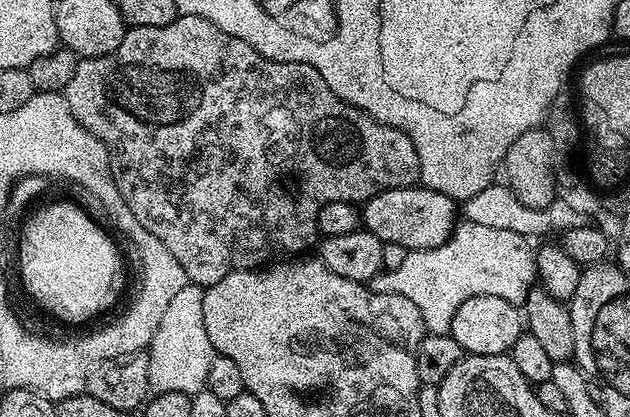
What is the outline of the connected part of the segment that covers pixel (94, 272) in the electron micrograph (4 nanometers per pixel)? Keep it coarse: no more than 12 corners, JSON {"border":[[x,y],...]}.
{"border":[[57,201],[24,224],[19,271],[47,312],[83,323],[117,299],[112,239]]}

